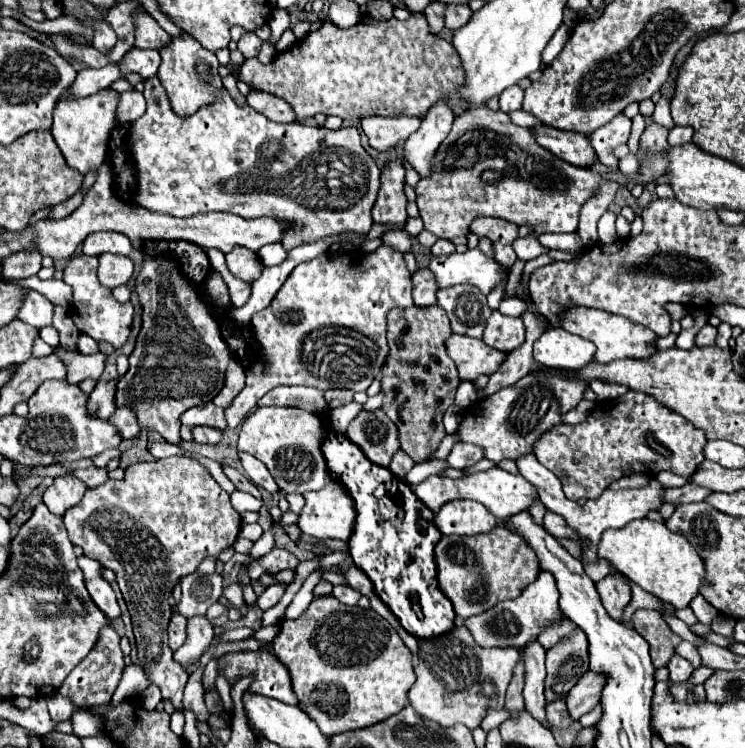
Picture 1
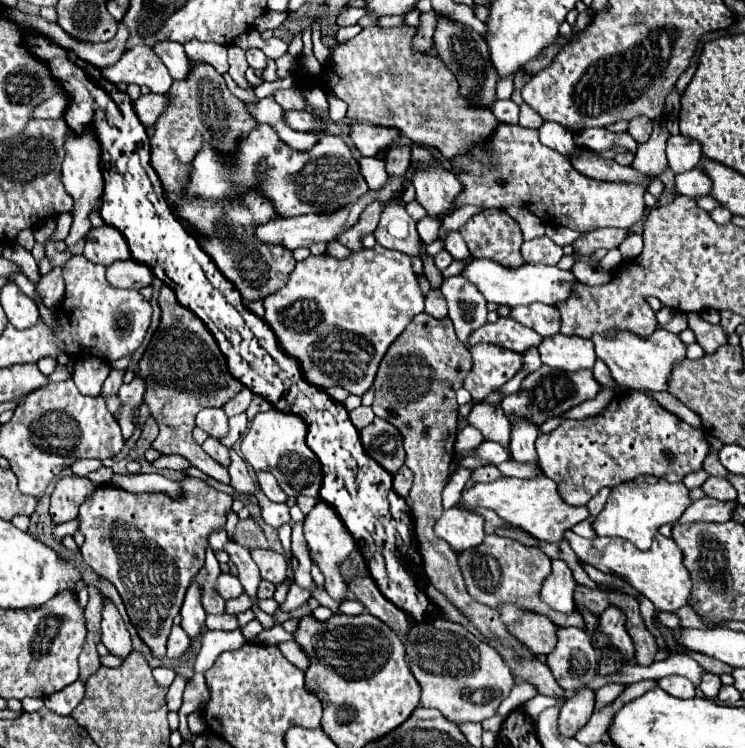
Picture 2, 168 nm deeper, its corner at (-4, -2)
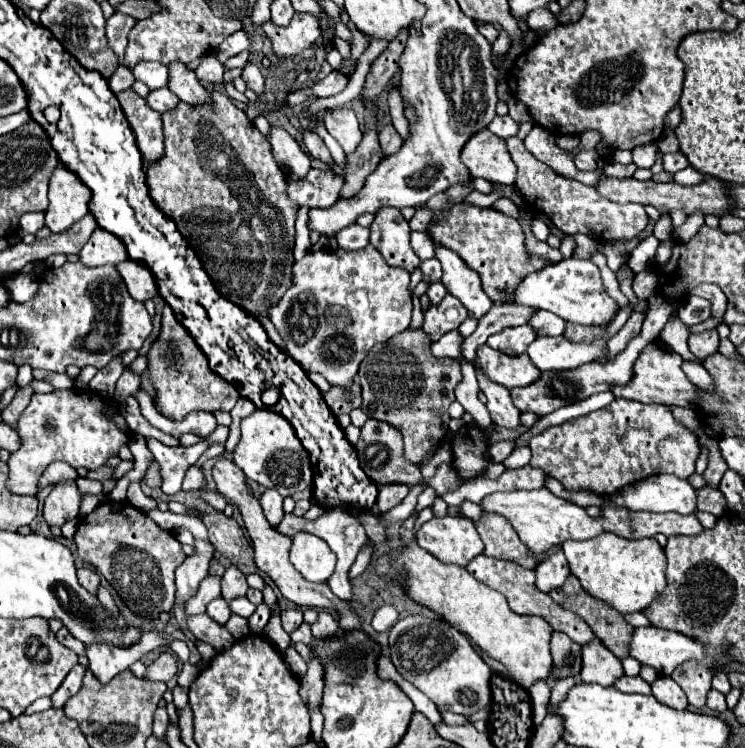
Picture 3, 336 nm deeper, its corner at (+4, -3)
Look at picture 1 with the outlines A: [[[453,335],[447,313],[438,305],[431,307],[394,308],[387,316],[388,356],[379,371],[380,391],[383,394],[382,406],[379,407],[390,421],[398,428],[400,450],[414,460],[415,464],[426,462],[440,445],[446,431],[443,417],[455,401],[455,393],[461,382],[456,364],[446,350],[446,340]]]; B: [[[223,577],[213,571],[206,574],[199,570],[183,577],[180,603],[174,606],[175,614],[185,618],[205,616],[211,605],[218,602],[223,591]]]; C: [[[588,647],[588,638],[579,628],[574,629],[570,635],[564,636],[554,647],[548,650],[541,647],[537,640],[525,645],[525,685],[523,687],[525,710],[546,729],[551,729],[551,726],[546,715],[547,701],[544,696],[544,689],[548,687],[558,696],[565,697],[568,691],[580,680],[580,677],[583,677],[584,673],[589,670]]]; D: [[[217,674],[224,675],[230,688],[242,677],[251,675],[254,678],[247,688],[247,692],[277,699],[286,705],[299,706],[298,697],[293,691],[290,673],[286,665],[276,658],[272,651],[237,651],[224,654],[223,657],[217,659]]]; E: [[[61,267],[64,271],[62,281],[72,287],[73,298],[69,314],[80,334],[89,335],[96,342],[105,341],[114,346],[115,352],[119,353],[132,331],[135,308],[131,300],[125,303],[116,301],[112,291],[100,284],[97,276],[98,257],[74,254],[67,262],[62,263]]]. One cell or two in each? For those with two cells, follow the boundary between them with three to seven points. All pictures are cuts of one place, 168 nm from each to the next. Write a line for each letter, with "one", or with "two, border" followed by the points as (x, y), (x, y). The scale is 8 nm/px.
A: one
B: one
C: two, border (546, 650), (544, 655), (545, 687)
D: one
E: one

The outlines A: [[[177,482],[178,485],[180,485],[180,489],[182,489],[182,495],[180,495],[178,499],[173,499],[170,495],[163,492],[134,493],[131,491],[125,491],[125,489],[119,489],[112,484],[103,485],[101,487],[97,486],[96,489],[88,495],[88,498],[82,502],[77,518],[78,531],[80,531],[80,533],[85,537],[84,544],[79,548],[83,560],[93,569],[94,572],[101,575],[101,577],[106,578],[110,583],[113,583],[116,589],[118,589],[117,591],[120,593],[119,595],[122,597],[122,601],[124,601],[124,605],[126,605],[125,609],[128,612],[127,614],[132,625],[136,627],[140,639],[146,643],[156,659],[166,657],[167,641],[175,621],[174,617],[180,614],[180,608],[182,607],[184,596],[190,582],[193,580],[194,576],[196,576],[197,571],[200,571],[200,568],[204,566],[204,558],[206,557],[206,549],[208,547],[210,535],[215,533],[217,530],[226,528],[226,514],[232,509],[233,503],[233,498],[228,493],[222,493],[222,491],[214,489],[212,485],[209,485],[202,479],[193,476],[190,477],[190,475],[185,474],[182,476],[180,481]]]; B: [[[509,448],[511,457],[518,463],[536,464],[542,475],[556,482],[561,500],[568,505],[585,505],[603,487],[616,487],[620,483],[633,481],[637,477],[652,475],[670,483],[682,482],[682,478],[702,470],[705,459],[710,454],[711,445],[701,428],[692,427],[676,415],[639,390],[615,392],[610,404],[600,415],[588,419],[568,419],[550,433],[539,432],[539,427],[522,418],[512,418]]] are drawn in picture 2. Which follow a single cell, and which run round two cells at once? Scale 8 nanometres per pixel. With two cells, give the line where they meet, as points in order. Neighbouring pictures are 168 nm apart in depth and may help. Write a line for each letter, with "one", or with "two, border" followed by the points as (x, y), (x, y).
A: one
B: two, border (539, 432), (534, 442), (539, 465)

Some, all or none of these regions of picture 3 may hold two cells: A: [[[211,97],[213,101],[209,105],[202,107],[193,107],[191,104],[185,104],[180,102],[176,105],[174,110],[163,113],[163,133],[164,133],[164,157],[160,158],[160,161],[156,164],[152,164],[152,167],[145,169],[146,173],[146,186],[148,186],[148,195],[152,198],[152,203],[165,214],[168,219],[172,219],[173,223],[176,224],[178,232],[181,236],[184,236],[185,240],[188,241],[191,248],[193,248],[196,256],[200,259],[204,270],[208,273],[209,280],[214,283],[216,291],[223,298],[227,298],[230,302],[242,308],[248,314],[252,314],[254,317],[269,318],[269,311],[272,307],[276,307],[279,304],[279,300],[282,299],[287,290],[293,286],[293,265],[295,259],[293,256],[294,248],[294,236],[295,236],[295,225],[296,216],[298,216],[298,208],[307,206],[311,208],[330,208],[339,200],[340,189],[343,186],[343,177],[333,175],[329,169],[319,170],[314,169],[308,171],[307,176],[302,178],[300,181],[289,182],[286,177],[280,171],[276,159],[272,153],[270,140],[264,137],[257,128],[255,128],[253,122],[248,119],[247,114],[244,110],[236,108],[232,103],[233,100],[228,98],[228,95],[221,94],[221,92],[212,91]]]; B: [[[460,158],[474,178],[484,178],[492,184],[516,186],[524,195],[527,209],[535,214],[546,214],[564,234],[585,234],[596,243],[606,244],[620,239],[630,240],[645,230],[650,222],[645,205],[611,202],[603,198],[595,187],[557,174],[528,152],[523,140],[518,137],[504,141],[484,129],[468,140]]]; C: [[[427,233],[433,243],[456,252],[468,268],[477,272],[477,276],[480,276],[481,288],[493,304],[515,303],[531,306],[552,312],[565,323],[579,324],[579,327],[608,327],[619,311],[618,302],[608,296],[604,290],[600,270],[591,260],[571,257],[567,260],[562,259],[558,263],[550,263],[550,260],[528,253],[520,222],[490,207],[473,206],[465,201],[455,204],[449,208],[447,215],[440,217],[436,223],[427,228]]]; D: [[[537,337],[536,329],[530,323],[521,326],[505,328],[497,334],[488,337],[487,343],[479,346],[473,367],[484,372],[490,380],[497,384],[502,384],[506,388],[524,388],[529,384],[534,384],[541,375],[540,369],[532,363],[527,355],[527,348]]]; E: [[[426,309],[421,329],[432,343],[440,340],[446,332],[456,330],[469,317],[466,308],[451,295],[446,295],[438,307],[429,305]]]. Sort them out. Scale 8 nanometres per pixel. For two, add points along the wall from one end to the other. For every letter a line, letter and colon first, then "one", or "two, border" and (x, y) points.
A: two, border (287, 181), (286, 193), (299, 206)
B: two, border (505, 140), (507, 151), (516, 167), (514, 184)
C: two, border (550, 264), (542, 269), (533, 271), (519, 284), (514, 290), (513, 302)
D: two, border (486, 344), (508, 355), (526, 353)
E: one

